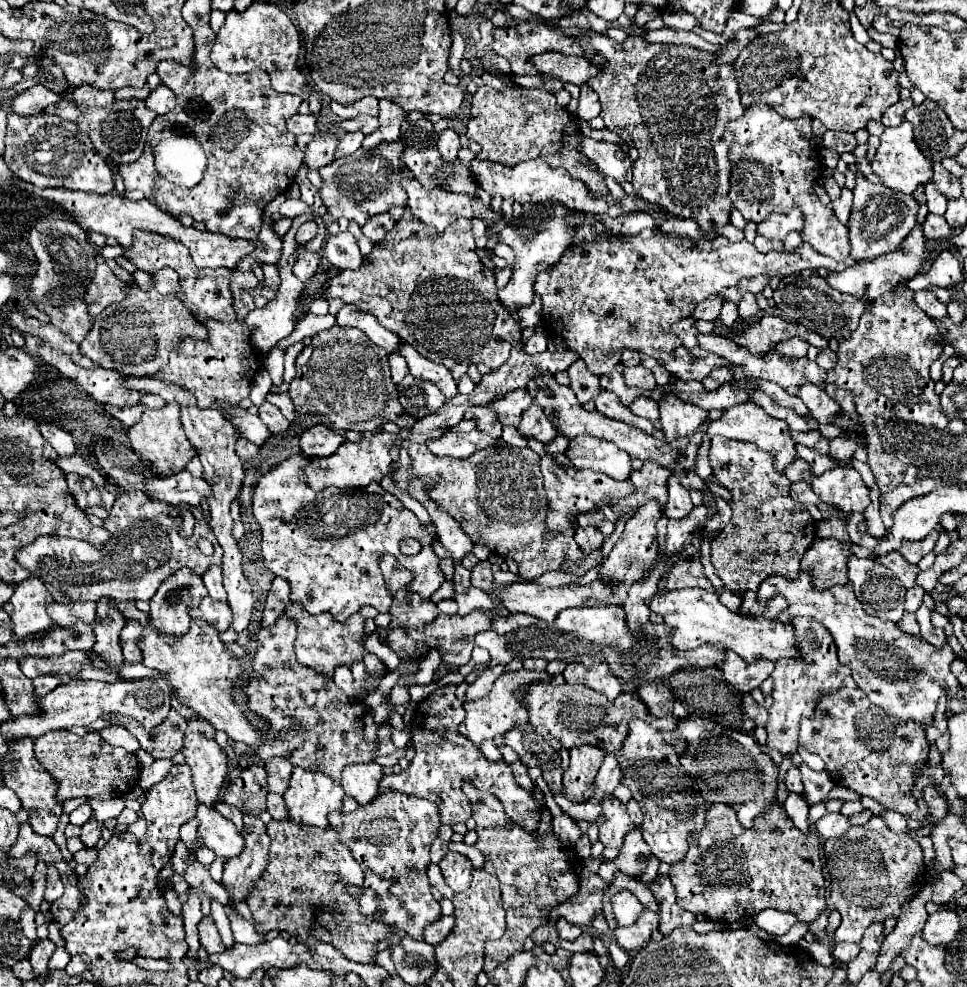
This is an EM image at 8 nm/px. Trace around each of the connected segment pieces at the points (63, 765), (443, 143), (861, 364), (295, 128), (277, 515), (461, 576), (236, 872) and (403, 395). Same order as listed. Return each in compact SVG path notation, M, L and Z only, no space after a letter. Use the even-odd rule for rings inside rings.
M53 730L37 738L35 758L39 764L55 778L59 802L69 798L87 798L87 800L109 800L127 794L137 786L141 774L141 764L135 754L105 744L97 732L89 732L87 736L75 736L65 730Z
M445 130L445 132L439 136L439 140L437 140L437 148L439 148L439 152L443 154L443 158L445 158L447 162L457 160L457 152L459 152L459 148L461 148L457 132L455 132L455 130Z
M901 284L895 290L897 294L887 292L883 298L877 298L861 316L859 328L853 332L851 340L839 344L839 364L827 372L827 382L853 392L857 412L865 420L867 464L881 466L879 472L873 470L881 492L897 484L915 484L919 480L919 470L883 450L875 418L899 418L921 426L935 426L937 430L945 430L949 422L933 390L933 380L929 378L931 364L943 352L943 344L933 344L929 340L929 336L937 334L935 322L913 302L913 292L907 286Z
M295 114L287 120L287 128L289 132L293 132L295 136L299 134L315 134L317 132L317 118L315 116L301 116Z
M291 456L281 462L277 468L269 470L265 476L259 478L255 492L253 492L253 516L261 526L261 556L265 566L285 578L291 584L291 602L303 606L309 614L329 612L337 622L347 620L351 614L359 612L363 606L373 606L379 612L387 612L391 606L391 592L385 586L385 580L379 570L379 556L389 552L405 568L413 572L413 580L409 582L407 590L419 594L421 598L429 598L433 592L439 590L443 584L443 572L439 568L439 558L435 556L431 542L437 538L435 528L423 526L419 518L407 510L401 500L393 494L385 492L377 482L365 486L363 490L325 490L313 492L303 478L303 468L307 466L307 456ZM403 538L417 538L423 544L423 550L417 556L403 556L399 552L399 542Z
M455 562L455 578L453 578L453 584L455 584L455 592L467 592L467 588L471 586L469 582L469 570L463 568L459 562Z
M245 816L245 828L241 834L245 838L243 854L229 858L225 862L225 872L221 882L235 898L229 902L231 906L235 906L237 900L245 900L249 888L259 880L261 872L267 866L269 842L271 842L265 832L265 824L259 816Z
M407 374L403 382L397 384L397 390L399 390L399 402L403 404L403 408L418 419L434 414L446 402L439 388L429 381L413 378L411 374Z

